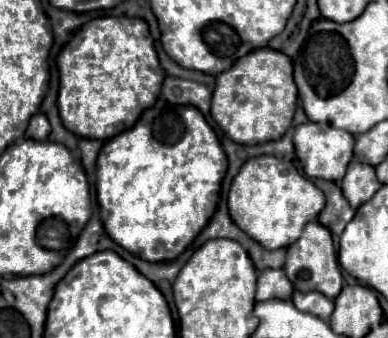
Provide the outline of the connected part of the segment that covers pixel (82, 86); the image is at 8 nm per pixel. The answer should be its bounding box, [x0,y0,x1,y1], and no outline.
[57,16,165,140]

